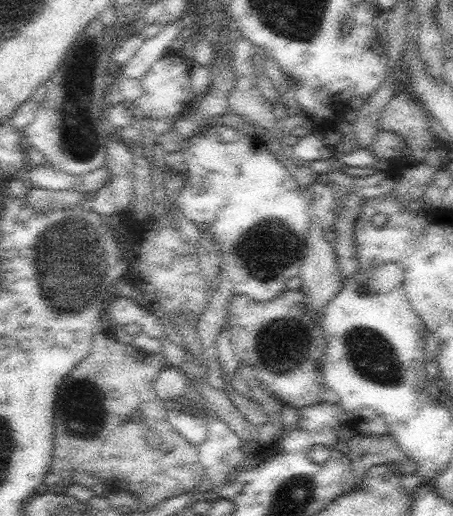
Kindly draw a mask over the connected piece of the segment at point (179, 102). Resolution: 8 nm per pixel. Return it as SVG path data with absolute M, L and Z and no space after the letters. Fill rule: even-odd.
M166 53L152 66L152 69L142 78L142 96L138 98L133 107L138 115L145 120L174 120L188 105L190 97L194 96L191 82L191 67L193 63L181 53L177 55Z

